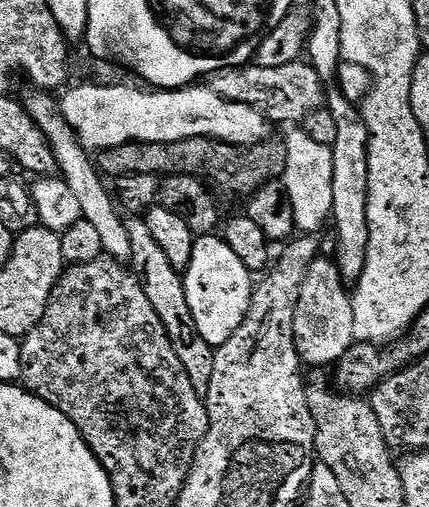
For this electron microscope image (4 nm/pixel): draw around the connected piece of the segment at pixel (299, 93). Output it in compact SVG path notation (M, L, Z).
M254 62L245 68L228 68L225 72L216 72L209 77L208 86L228 102L259 108L267 120L275 125L297 125L326 103L326 89L310 62L295 62L288 66L260 66Z

